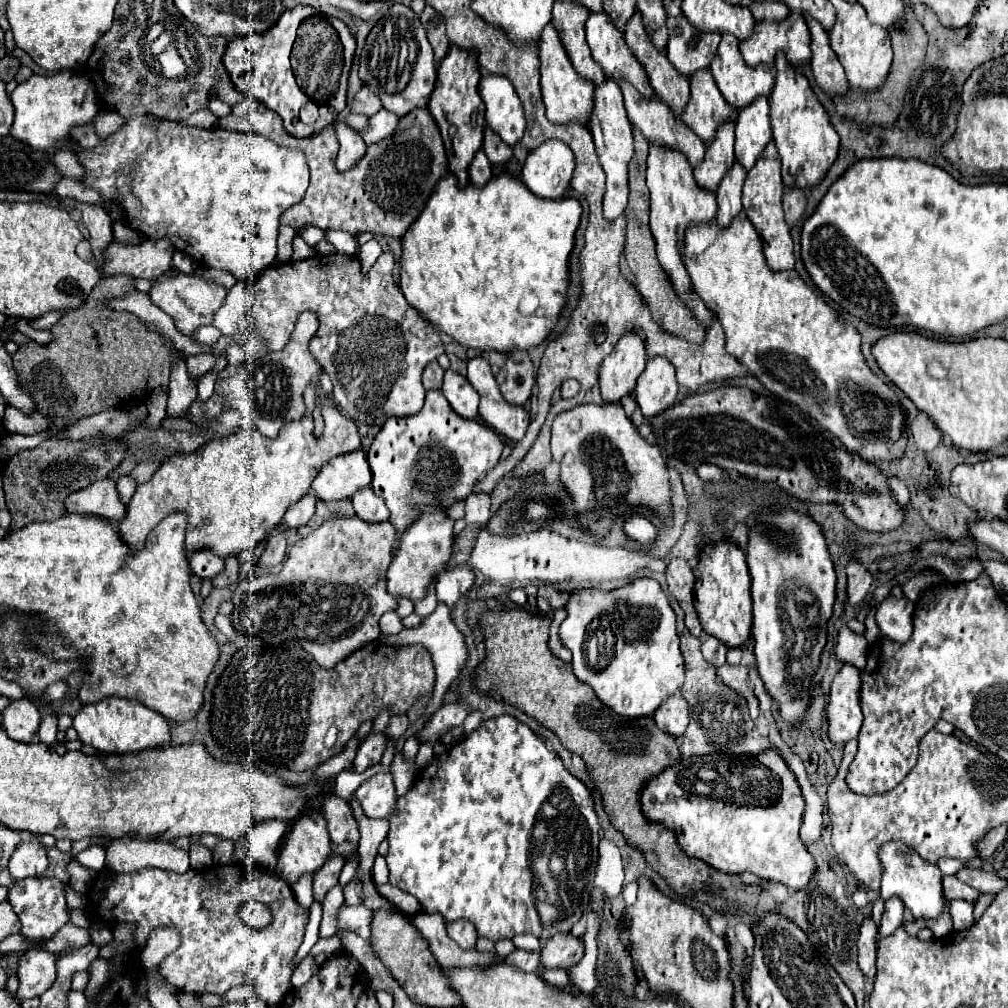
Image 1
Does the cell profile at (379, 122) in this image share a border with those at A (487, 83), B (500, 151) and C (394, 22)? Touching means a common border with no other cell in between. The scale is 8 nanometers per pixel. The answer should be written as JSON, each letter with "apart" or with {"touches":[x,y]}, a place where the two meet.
{"A":"apart","B":"apart","C":{"touches":[391,112]}}

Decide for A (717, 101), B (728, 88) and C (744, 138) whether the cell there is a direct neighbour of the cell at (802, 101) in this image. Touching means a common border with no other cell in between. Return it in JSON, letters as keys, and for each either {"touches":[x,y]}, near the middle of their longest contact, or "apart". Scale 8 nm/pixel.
{"A":"apart","B":{"touches":[774,80]},"C":{"touches":[769,116]}}

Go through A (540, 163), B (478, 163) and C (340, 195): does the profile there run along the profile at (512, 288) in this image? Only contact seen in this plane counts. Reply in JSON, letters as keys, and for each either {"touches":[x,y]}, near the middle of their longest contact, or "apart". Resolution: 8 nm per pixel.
{"A":{"touches":[536,194]},"B":{"touches":[479,185]},"C":{"touches":[425,205]}}

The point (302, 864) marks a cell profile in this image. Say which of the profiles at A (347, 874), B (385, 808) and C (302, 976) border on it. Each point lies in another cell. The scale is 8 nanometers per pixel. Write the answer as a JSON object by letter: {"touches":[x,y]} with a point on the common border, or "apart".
{"A":"apart","B":"apart","C":"apart"}

